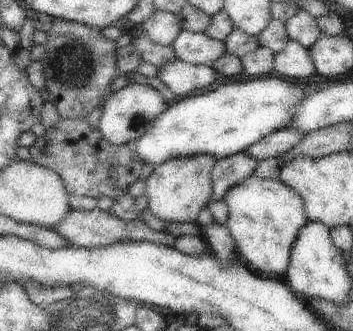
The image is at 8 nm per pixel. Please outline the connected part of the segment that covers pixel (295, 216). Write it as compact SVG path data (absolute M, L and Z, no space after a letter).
M250 176L234 185L223 203L230 211L226 226L236 243L241 263L252 272L282 278L291 264L300 233L310 223L304 199L277 179Z

